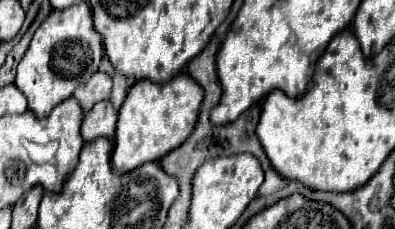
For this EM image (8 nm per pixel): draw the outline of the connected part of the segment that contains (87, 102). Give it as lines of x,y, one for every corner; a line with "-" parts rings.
97,71
85,85
77,87
77,91
73,93
73,97
81,103
83,111
91,111
91,107
99,101
109,101
111,97
111,77
107,73

